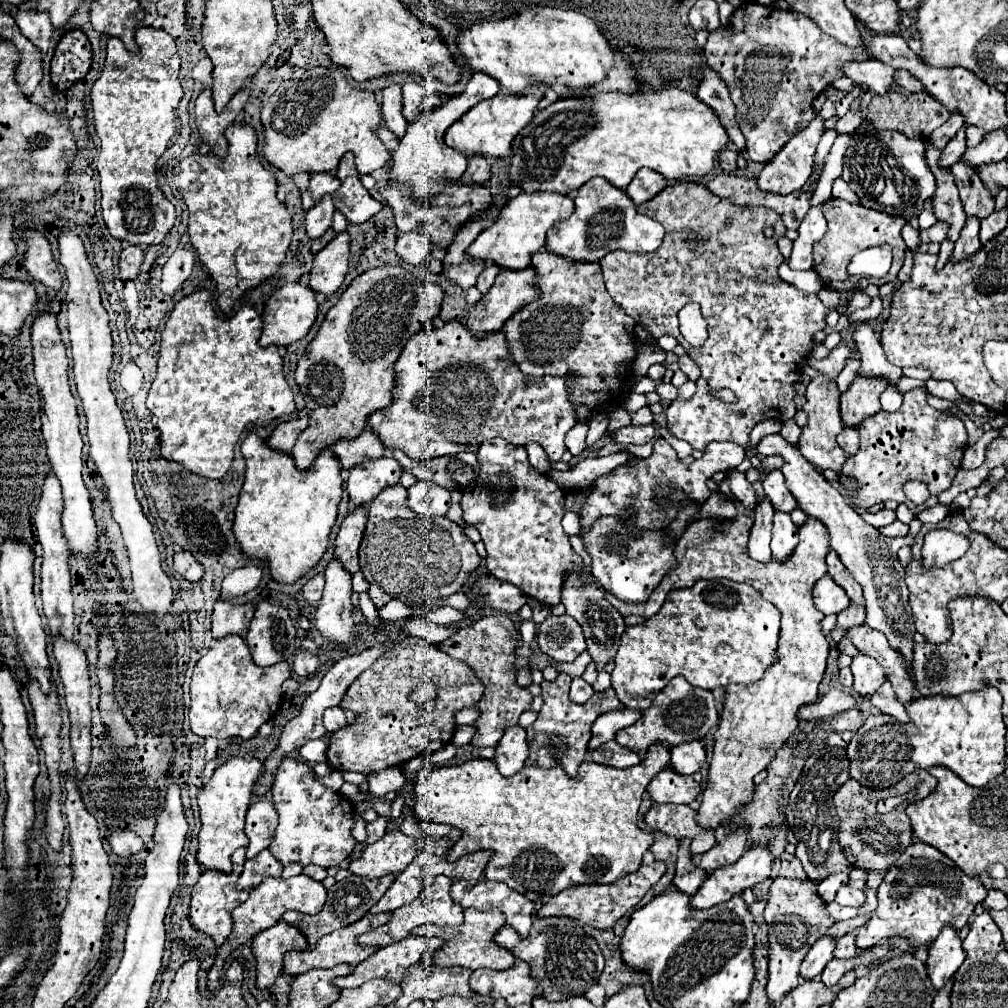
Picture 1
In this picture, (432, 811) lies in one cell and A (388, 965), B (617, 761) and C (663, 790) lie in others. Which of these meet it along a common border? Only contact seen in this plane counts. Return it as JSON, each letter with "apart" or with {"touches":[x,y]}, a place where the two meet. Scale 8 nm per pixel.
{"A":"apart","B":{"touches":[613,766]},"C":{"touches":[653,776]}}

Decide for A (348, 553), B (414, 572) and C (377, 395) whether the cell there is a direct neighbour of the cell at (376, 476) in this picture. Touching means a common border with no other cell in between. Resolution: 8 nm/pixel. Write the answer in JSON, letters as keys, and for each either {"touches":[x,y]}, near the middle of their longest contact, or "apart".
{"A":{"touches":[360,506]},"B":{"touches":[381,491]},"C":"apart"}

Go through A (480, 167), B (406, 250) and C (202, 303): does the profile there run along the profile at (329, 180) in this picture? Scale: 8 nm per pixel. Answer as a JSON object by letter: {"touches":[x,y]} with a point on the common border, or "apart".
{"A":"apart","B":"apart","C":"apart"}

